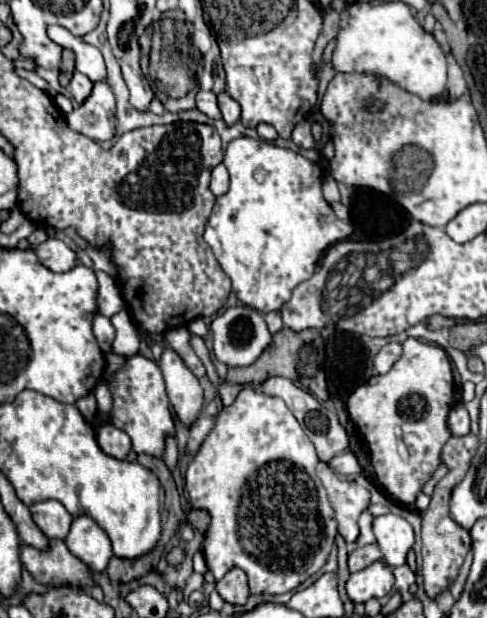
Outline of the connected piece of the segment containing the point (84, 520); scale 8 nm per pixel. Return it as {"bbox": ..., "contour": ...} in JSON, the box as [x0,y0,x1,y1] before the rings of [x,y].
{"bbox":[65,515,113,571],"contour":[[[81,515],[73,521],[65,545],[75,557],[85,561],[93,571],[103,571],[109,559],[113,557],[107,533],[89,515]]]}

